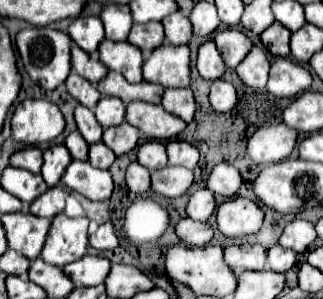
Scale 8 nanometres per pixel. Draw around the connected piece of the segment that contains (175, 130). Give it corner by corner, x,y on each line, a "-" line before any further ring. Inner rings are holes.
150,102
126,104
126,122
136,126
142,136
150,140
168,140
178,136
186,128
184,120
166,112
160,104

